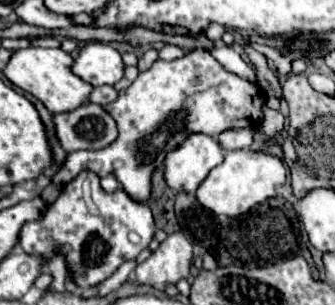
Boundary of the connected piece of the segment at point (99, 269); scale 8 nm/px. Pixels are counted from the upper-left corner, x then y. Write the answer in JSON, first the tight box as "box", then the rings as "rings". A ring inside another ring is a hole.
{"box":[20,171,154,287],"rings":[[[82,171],[74,181],[70,181],[68,187],[62,189],[58,203],[54,203],[54,207],[50,207],[50,211],[46,211],[38,221],[26,223],[20,232],[20,245],[26,253],[50,259],[54,251],[60,251],[66,257],[66,263],[74,273],[74,281],[80,287],[102,283],[124,261],[136,259],[138,253],[146,249],[152,239],[154,219],[150,207],[134,203],[122,189],[112,195],[104,193],[100,187],[100,179],[88,171]],[[86,179],[92,183],[92,207],[86,203],[82,193],[82,183]]]}

